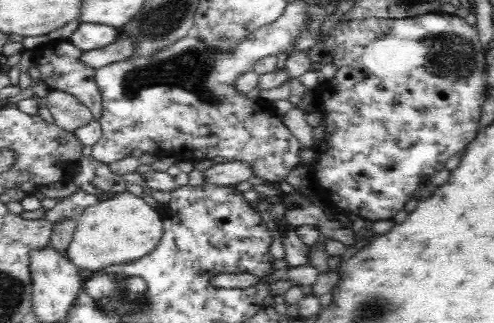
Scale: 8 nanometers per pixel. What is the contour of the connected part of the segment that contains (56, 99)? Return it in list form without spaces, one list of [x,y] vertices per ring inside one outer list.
[[[52,90],[46,97],[47,109],[60,129],[73,132],[78,126],[87,124],[93,118],[89,108],[68,92]]]

